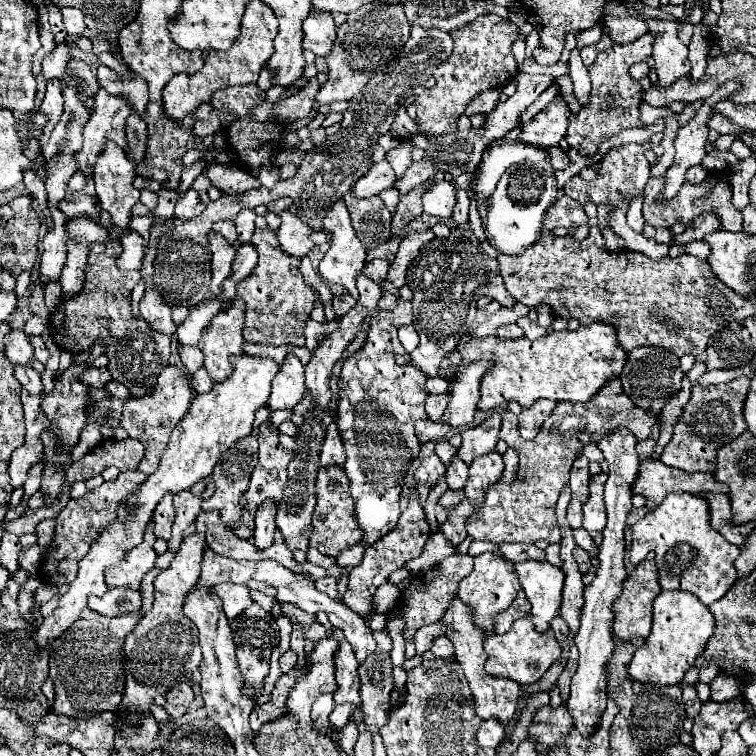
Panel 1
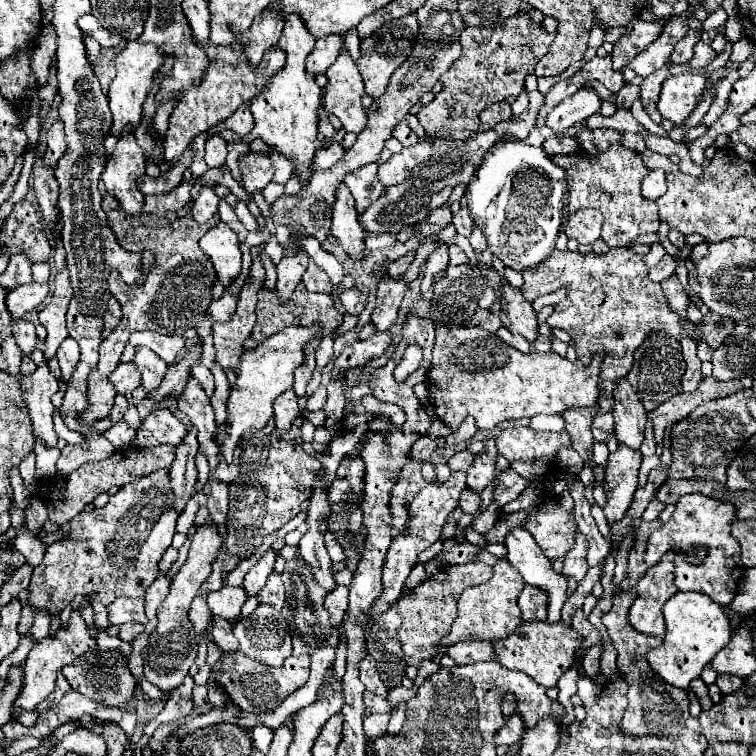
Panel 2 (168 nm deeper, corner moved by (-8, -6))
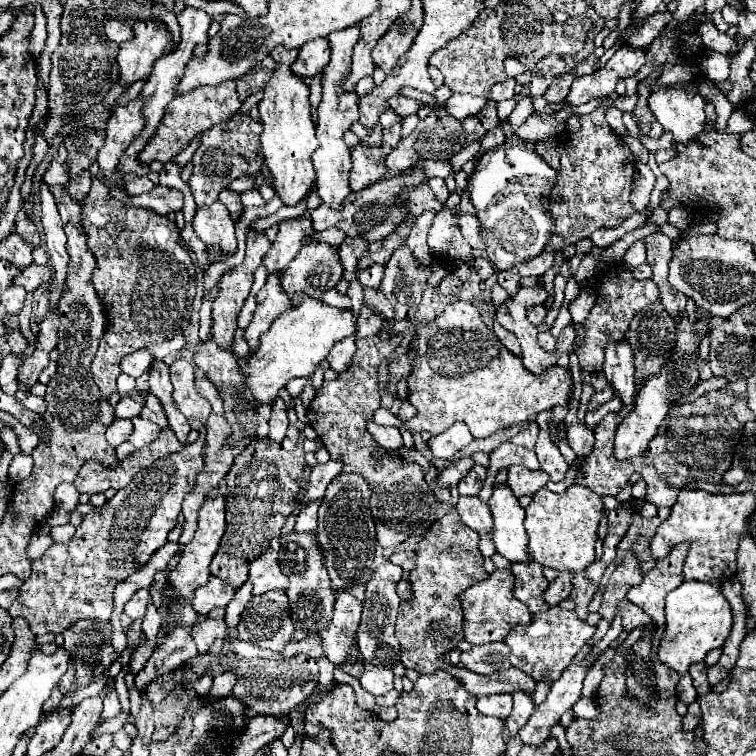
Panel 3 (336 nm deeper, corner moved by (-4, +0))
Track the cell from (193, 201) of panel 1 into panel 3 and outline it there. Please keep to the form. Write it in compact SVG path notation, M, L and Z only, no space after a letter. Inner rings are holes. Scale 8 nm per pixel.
M235 114L225 124L217 124L217 128L209 128L209 132L203 132L199 140L199 148L195 150L193 160L191 160L193 174L189 178L191 192L199 206L213 204L219 192L227 188L241 174L257 176L257 172L263 166L263 156L261 156L261 146L259 146L261 132L263 132L261 122L253 120L249 114Z

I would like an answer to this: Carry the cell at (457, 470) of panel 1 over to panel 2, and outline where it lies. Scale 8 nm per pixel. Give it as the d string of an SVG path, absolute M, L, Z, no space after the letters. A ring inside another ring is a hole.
M465 488L465 490L461 492L459 506L461 506L461 510L463 510L465 514L477 514L477 510L479 510L479 506L481 506L481 498L479 498L477 492Z

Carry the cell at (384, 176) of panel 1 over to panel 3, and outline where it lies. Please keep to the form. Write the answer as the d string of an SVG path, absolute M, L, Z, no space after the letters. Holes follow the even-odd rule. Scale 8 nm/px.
M435 108L427 118L423 118L415 130L403 138L397 148L387 156L387 168L391 170L407 170L413 164L417 164L419 160L449 160L451 156L455 156L457 152L461 152L465 146L469 144L467 140L467 132L461 126L461 120L453 118L447 110L443 108Z

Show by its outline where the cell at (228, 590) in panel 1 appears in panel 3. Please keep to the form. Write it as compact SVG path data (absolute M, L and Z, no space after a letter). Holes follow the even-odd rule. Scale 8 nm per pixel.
M211 576L211 580L207 582L207 586L201 586L195 590L195 596L193 596L193 608L207 616L211 610L215 608L221 608L221 606L227 606L229 600L233 598L233 588L227 586L223 580Z

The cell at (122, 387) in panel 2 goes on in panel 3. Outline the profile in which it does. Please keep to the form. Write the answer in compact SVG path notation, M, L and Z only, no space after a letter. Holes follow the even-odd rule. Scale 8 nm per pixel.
M137 350L121 360L121 372L129 374L133 378L139 378L141 374L145 374L151 368L153 362L155 362L155 358L153 358L153 354L149 354L149 350Z

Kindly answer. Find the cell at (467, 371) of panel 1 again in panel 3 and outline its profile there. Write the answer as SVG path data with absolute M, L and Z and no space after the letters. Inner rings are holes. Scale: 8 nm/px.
M457 422L457 424L453 424L451 428L447 428L445 432L433 436L433 438L429 440L429 448L431 448L433 456L451 460L451 458L455 458L471 440L473 440L473 436L469 434L469 428L467 428L465 424L461 424L461 422Z

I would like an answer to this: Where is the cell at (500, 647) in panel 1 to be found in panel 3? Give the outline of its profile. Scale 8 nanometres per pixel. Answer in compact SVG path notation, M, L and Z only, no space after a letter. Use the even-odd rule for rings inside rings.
M551 606L547 612L533 614L533 622L529 626L515 626L505 644L511 648L509 660L513 666L533 676L537 682L553 682L561 676L561 672L571 664L575 654L587 644L593 634L595 626L589 626L573 610Z

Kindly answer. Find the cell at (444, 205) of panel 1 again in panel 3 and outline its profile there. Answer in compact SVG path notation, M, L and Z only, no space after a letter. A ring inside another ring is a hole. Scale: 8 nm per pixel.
M463 214L459 218L459 226L461 226L461 234L465 236L465 240L469 242L471 248L475 250L485 250L485 242L481 238L481 226L479 226L479 220L471 214Z

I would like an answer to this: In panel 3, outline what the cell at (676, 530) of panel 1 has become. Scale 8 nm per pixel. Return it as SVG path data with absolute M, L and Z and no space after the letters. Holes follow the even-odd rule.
M683 488L679 492L677 504L671 510L671 516L657 528L657 534L651 542L651 550L667 552L679 542L691 542L683 574L685 580L711 582L721 586L723 580L735 574L737 568L737 546L743 534L749 534L749 520L755 512L755 494L751 490L741 494L709 494L703 490Z

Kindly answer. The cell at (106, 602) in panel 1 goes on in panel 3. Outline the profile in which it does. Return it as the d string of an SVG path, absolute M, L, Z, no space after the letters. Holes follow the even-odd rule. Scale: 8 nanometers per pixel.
M141 588L135 592L135 596L125 604L125 614L135 620L135 618L143 618L145 616L145 610L147 610L147 604L149 604L149 590Z

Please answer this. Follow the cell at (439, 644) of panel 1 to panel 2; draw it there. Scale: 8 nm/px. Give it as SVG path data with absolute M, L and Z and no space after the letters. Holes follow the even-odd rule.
M459 642L447 648L447 654L455 660L455 664L473 664L479 660L493 660L493 644L491 642Z

